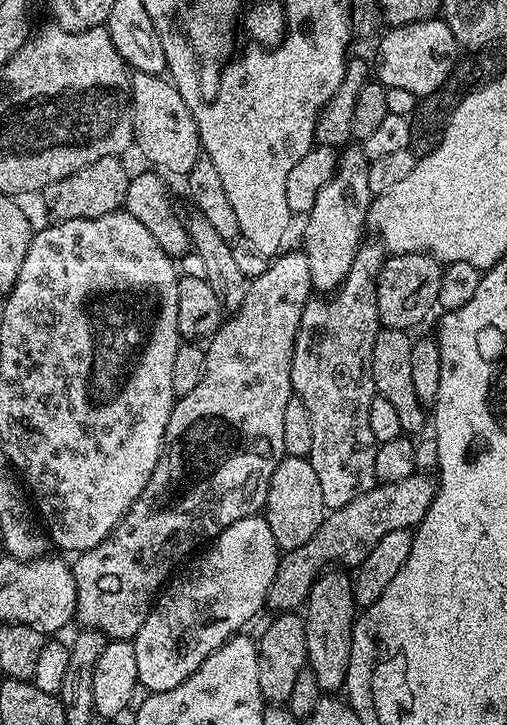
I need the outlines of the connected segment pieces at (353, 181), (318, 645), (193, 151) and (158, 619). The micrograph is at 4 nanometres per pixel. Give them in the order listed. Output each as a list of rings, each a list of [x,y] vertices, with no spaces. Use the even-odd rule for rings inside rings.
[[[345,147],[336,161],[335,174],[330,182],[326,182],[326,186],[322,186],[322,190],[318,190],[318,198],[314,198],[314,206],[306,214],[305,220],[308,221],[304,224],[302,251],[306,254],[307,267],[310,269],[310,282],[317,293],[335,292],[346,274],[350,274],[350,266],[354,266],[356,252],[366,233],[368,207],[374,199],[368,181],[369,163],[363,147]]]
[[[326,570],[314,582],[302,608],[306,630],[306,667],[318,678],[321,693],[336,694],[348,683],[352,628],[356,624],[358,607],[353,592],[353,577],[344,570]]]
[[[133,71],[130,76],[130,111],[135,151],[140,151],[152,163],[149,165],[153,169],[169,177],[187,177],[194,162],[202,158],[200,135],[192,112],[186,102],[182,102],[182,94],[178,94],[171,79]]]
[[[260,514],[234,522],[203,551],[193,568],[181,571],[161,591],[136,635],[139,687],[148,688],[144,690],[149,693],[174,690],[202,666],[209,654],[259,614],[281,557],[268,521]]]

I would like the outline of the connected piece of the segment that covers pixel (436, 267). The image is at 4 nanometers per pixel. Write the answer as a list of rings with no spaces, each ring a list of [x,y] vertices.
[[[397,252],[389,255],[376,279],[376,305],[381,325],[386,328],[412,330],[415,324],[422,323],[431,314],[432,308],[437,307],[438,286],[442,284],[443,273],[441,261],[429,256],[427,252]]]

